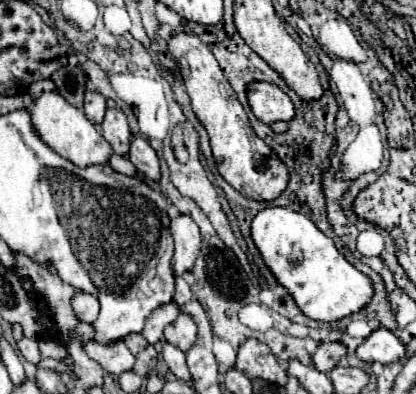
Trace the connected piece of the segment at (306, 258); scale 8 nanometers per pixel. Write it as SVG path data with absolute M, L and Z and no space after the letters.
M266 208L252 220L252 240L276 280L292 294L298 308L312 320L332 322L366 308L374 296L372 280L352 266L316 224L290 208Z

